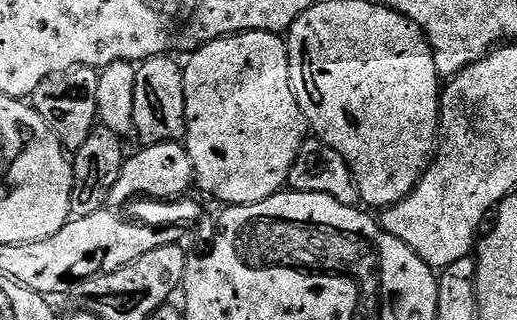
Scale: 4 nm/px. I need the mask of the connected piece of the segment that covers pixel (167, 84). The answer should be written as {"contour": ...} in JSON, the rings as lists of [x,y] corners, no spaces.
{"contour":[[[170,54],[158,55],[145,59],[138,64],[135,76],[135,96],[133,97],[134,134],[144,139],[143,143],[173,143],[182,140],[187,134],[187,118],[185,117],[185,81],[183,67],[171,60]]]}

